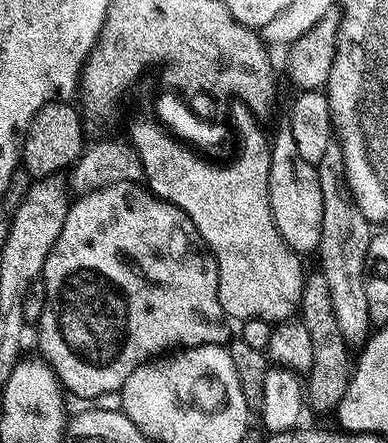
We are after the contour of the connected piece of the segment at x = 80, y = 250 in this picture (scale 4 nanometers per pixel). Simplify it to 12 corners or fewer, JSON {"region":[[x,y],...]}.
{"region":[[140,183],[77,198],[39,354],[68,395],[227,344],[218,265]]}

